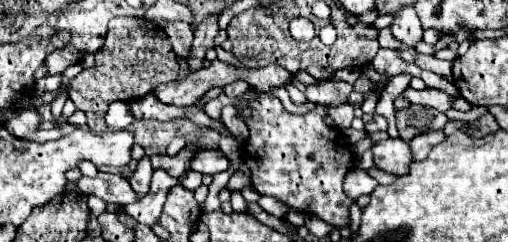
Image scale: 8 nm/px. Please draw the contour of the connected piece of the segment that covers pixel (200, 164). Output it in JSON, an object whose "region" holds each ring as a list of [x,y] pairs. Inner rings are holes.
{"region":[[[219,149],[197,151],[191,161],[191,169],[205,175],[215,175],[219,171],[225,171],[227,167],[229,167],[229,159]]]}

